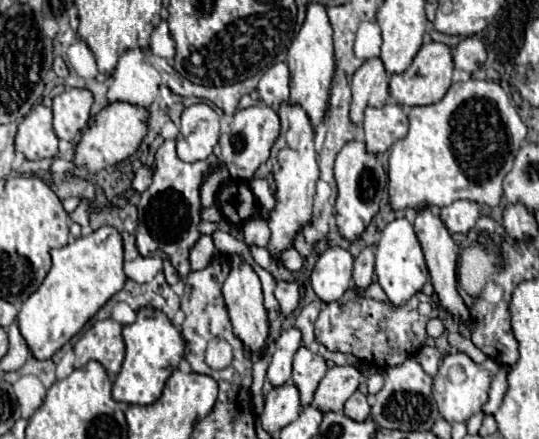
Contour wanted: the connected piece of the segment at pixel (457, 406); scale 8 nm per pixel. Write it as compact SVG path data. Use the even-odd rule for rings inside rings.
M447 354L439 366L439 372L433 378L433 396L439 404L439 412L447 422L465 422L469 416L477 414L481 406L489 400L489 388L493 378L497 376L501 364L487 358L485 362L477 364L467 354Z

